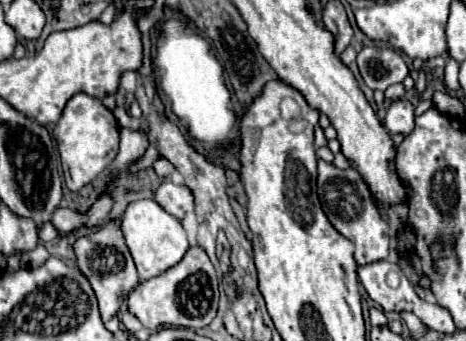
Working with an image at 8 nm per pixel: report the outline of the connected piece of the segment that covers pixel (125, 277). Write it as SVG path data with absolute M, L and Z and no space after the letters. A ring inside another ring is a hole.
M120 221L108 223L104 227L98 227L90 235L80 237L74 243L74 251L76 251L80 271L88 277L88 281L90 281L90 285L98 297L100 315L102 315L102 321L106 323L118 313L126 293L130 293L138 285L138 273L136 273L132 255L124 243L124 237L120 231Z

